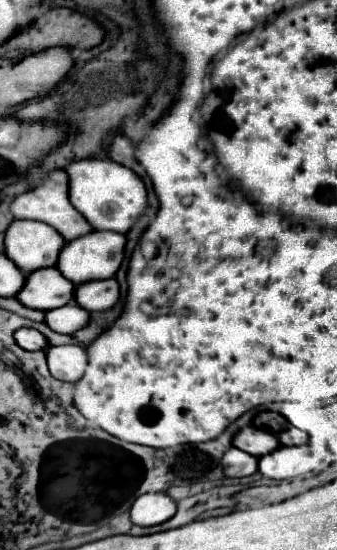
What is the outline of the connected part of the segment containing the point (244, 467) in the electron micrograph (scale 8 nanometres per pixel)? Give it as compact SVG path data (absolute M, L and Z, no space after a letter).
M231 447L223 455L221 463L227 477L247 477L257 471L257 457L247 455L245 451L239 451L237 447Z

